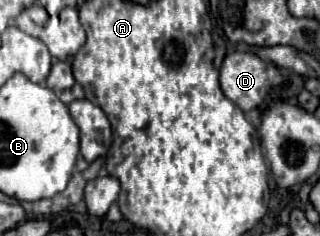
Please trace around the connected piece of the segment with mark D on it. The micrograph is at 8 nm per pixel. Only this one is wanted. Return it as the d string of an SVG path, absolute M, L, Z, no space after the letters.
M234 51L224 57L220 67L220 87L224 95L242 111L258 107L272 85L278 85L280 81L280 71L270 63L264 63L252 51Z

